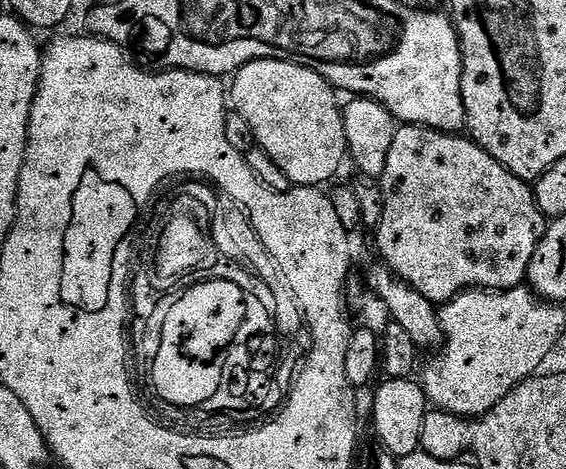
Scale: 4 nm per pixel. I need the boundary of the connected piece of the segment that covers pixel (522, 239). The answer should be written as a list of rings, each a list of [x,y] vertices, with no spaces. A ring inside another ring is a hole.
[[[399,125],[392,136],[392,148],[388,152],[388,164],[382,173],[380,185],[384,212],[376,228],[376,234],[378,234],[378,250],[382,253],[381,261],[392,273],[398,275],[416,292],[420,292],[420,296],[424,296],[429,302],[445,304],[461,294],[463,290],[511,290],[513,286],[520,286],[526,282],[532,252],[536,252],[538,242],[546,231],[548,219],[542,215],[540,208],[534,202],[533,189],[511,170],[500,165],[495,158],[488,156],[488,152],[484,152],[484,148],[480,148],[469,137],[461,133],[443,134],[442,131],[433,130],[427,126]]]

